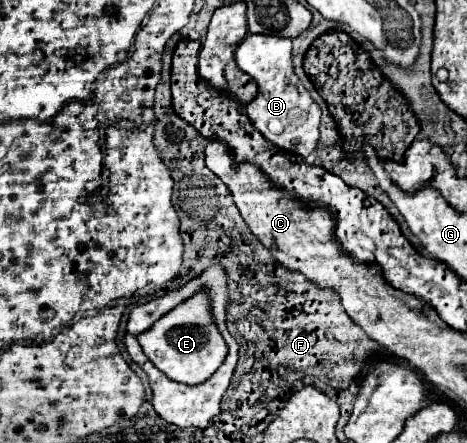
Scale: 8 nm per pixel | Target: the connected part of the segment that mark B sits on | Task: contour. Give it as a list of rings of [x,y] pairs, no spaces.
[[[249,34],[235,50],[237,66],[259,86],[259,94],[245,106],[253,126],[275,146],[307,158],[319,142],[321,108],[297,78],[291,62],[291,40]]]

